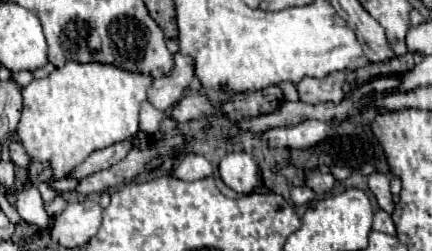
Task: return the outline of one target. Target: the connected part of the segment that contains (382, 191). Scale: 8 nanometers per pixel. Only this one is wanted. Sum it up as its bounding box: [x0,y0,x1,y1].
[368,172,394,214]

